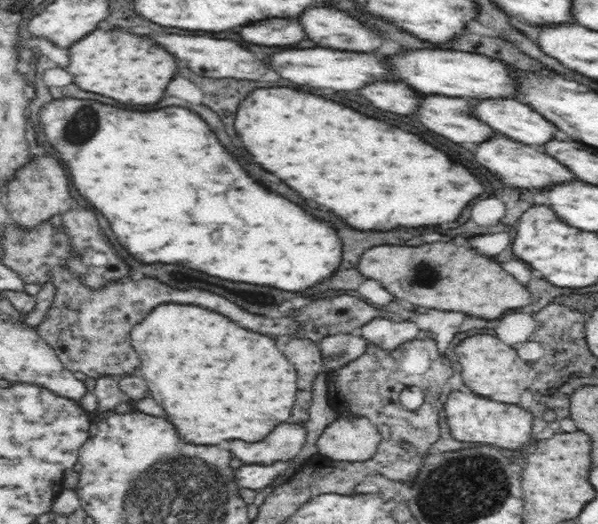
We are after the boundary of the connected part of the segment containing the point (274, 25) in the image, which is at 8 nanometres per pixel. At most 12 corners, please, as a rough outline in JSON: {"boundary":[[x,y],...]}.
{"boundary":[[287,19],[241,27],[253,45],[297,43],[297,25]]}

